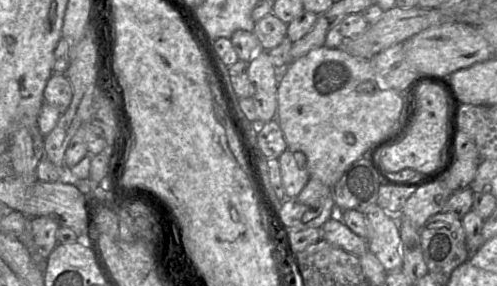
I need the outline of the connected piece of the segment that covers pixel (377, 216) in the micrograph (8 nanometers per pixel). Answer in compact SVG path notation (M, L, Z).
M377 204L370 206L366 217L370 224L368 250L381 262L385 270L401 270L401 239L397 222Z

